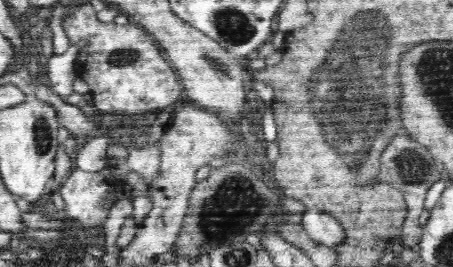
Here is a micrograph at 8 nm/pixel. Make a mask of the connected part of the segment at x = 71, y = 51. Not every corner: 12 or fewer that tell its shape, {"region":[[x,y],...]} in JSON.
{"region":[[70,43],[65,53],[45,62],[50,89],[63,99],[75,92],[72,81],[79,49]]}

